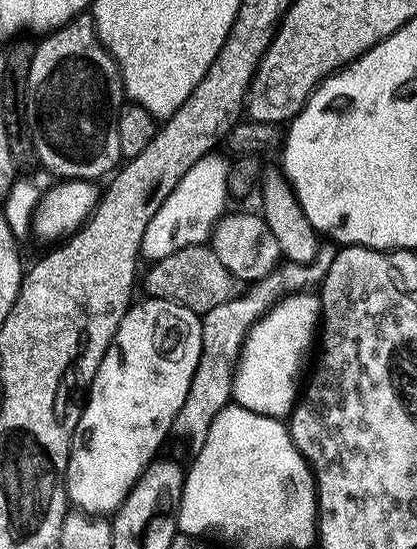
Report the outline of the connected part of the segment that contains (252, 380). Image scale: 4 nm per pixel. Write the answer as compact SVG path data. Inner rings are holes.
M312 293L288 295L250 331L236 369L233 400L255 415L288 419L299 399L299 376L315 340L322 317L322 301Z

